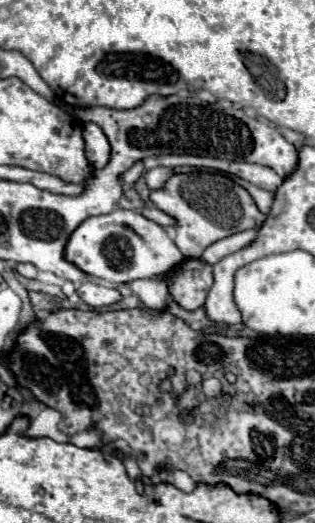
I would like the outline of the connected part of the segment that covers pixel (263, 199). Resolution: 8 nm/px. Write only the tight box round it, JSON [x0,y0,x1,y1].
[233,176,273,214]

